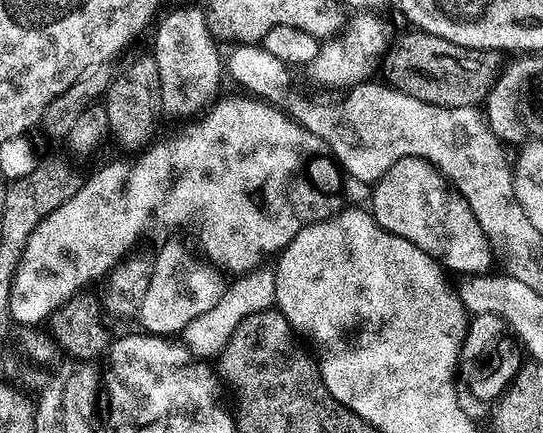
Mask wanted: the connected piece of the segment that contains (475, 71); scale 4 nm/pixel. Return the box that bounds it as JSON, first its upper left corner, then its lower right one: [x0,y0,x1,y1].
[388,30,504,107]

